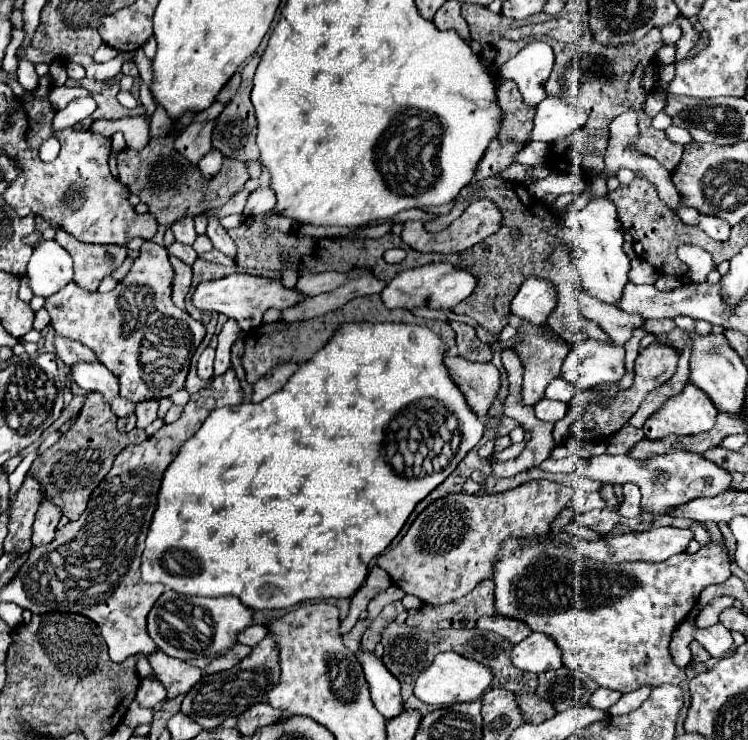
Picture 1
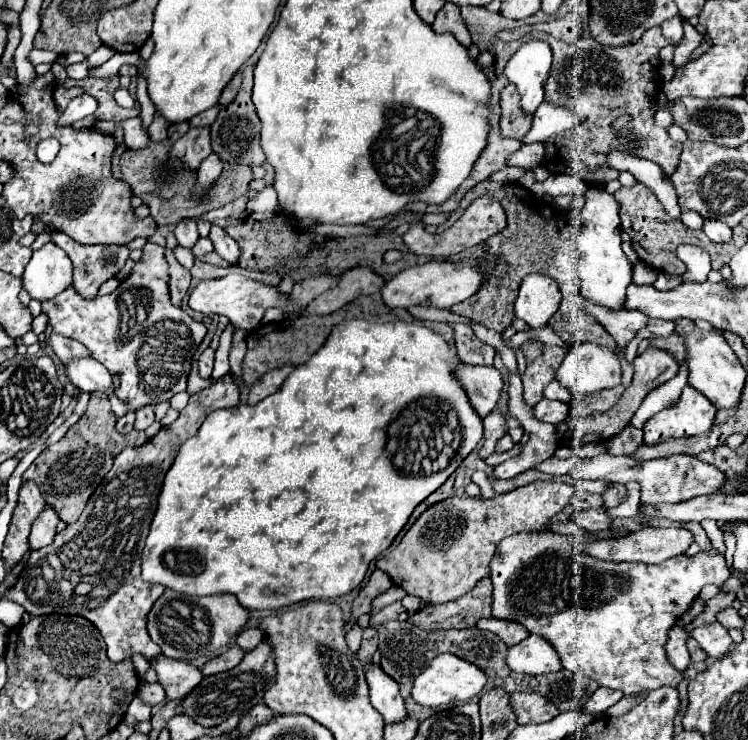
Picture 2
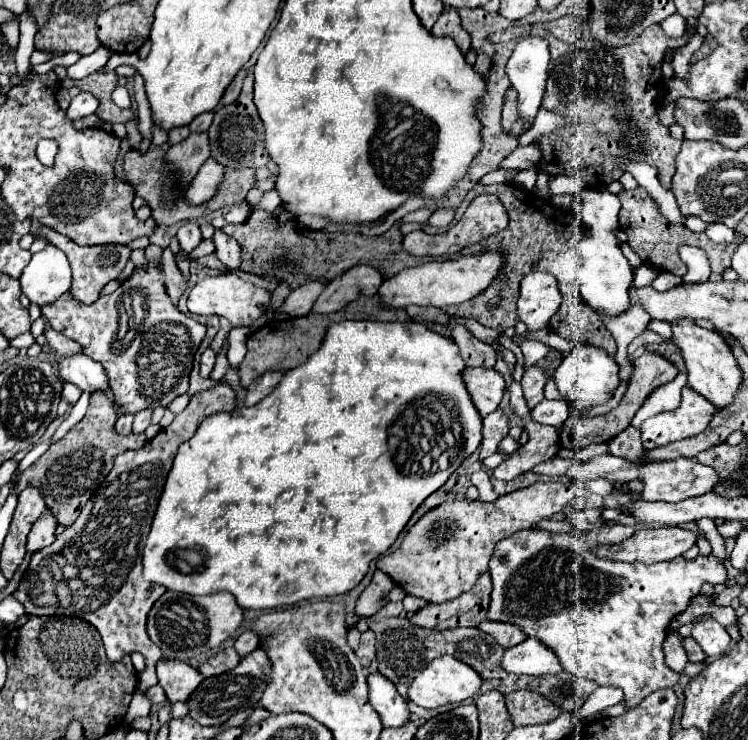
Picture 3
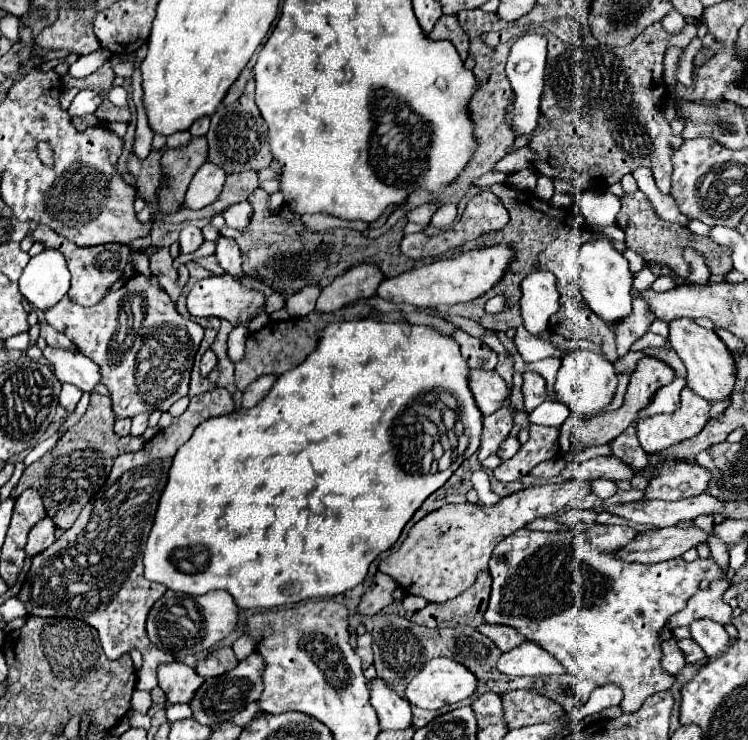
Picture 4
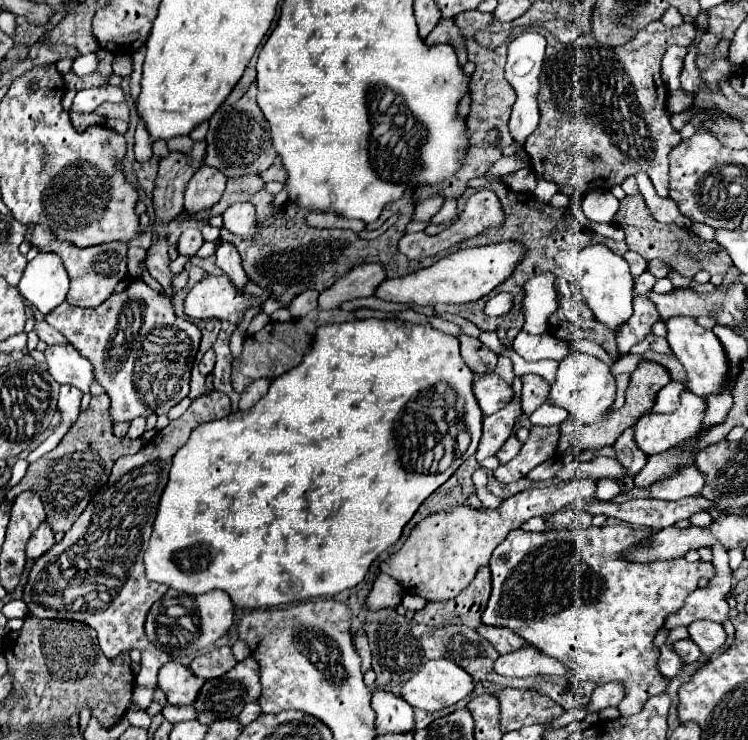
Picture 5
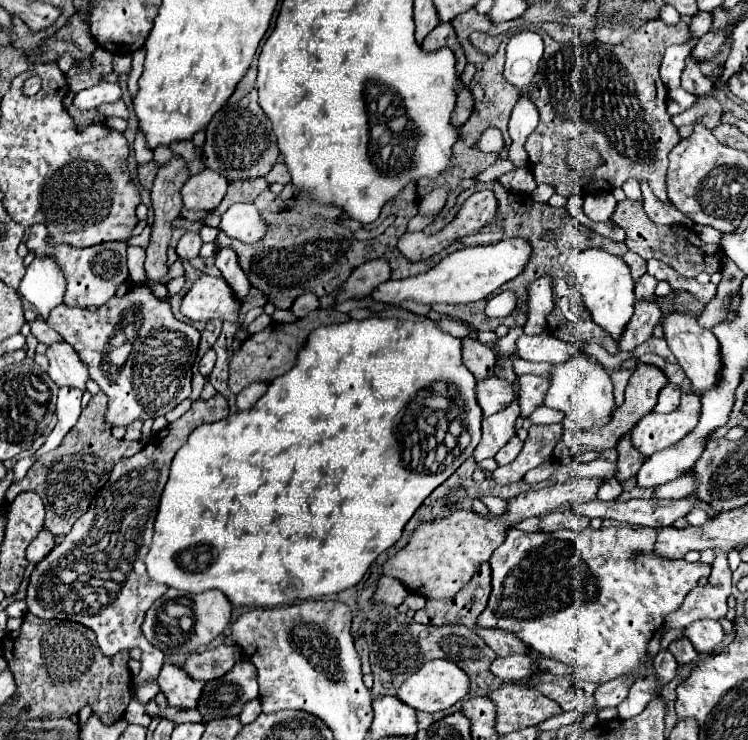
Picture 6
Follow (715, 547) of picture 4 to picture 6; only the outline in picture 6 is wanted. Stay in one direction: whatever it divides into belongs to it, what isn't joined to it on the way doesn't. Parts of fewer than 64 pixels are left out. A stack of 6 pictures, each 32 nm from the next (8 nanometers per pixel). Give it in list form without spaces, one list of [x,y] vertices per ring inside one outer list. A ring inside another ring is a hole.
[[[716,550],[716,560],[712,564],[712,574],[706,586],[696,586],[684,598],[682,606],[664,618],[664,628],[686,628],[696,620],[712,618],[720,620],[726,616],[726,600],[732,594],[732,572],[728,568],[726,554]]]

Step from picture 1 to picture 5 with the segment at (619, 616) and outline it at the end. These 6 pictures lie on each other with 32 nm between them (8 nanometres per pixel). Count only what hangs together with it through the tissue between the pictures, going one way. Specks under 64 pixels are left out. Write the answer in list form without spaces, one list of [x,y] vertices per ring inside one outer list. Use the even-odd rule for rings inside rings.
[[[590,526],[576,532],[566,528],[548,532],[512,530],[490,558],[492,594],[488,608],[482,614],[482,624],[516,632],[546,656],[560,660],[578,678],[594,684],[614,680],[622,682],[626,686],[626,698],[622,700],[620,716],[638,714],[648,698],[664,692],[668,686],[668,680],[656,668],[658,650],[652,646],[656,632],[664,626],[672,612],[680,610],[684,598],[698,588],[698,580],[714,574],[714,566],[700,560],[686,562],[684,558],[678,558],[652,560],[644,564],[628,562],[624,552],[630,546],[640,546],[646,542],[650,534],[650,530],[634,530],[630,526]]]

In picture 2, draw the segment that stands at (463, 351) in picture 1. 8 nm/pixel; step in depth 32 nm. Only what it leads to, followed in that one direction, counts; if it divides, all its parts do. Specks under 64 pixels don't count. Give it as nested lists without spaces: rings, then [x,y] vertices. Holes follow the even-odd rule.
[[[452,324],[452,328],[454,328],[454,342],[456,342],[456,348],[458,348],[458,356],[466,364],[490,366],[494,362],[496,350],[488,344],[482,344],[474,336],[474,332],[468,324]]]

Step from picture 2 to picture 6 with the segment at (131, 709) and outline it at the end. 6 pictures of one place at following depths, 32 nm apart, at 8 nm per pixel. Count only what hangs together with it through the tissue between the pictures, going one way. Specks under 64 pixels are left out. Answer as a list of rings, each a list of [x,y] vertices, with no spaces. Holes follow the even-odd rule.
[[[156,680],[140,682],[136,688],[138,688],[138,690],[136,690],[136,696],[138,696],[138,700],[140,700],[142,704],[146,704],[148,700],[152,700],[152,698],[160,692],[160,690],[158,690],[158,682],[156,682]]]

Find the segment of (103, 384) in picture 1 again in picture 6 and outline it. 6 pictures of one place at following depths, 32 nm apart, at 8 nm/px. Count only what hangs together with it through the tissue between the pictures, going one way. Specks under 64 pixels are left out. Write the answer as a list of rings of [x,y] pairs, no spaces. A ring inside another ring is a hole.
[[[54,342],[46,350],[46,358],[50,360],[48,374],[56,386],[74,386],[80,390],[86,390],[88,370],[84,370],[84,364],[80,358],[76,358],[76,352],[68,342]]]

